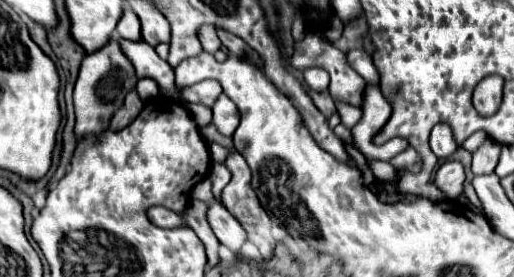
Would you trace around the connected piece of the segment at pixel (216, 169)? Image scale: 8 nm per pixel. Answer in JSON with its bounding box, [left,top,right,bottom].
[208,162,231,200]

